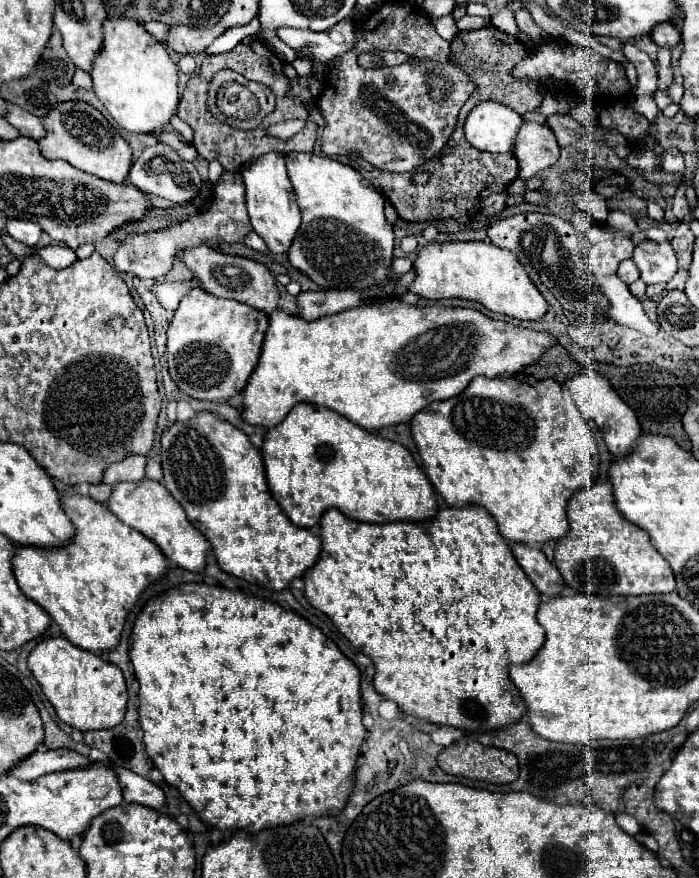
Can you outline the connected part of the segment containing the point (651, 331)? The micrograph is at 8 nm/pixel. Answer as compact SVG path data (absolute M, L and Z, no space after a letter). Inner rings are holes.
M576 209L576 213L574 213L572 223L574 223L576 227L580 227L580 231L584 231L584 235L586 235L582 255L588 259L588 263L590 263L590 267L592 267L592 271L594 271L594 281L598 283L600 291L602 291L602 293L608 297L608 301L610 301L610 319L616 321L616 323L620 323L620 325L632 327L632 329L636 329L636 331L640 331L640 333L644 333L644 335L648 335L648 337L654 337L654 335L658 333L658 325L654 325L654 323L646 317L646 313L644 313L640 301L638 301L634 295L630 295L628 285L624 285L624 283L618 279L618 275L616 275L616 269L618 269L620 261L632 257L632 247L634 247L634 243L632 243L628 237L614 235L614 233L608 233L608 231L600 229L598 225L594 225L594 221L590 219L588 213L578 211L578 209Z

